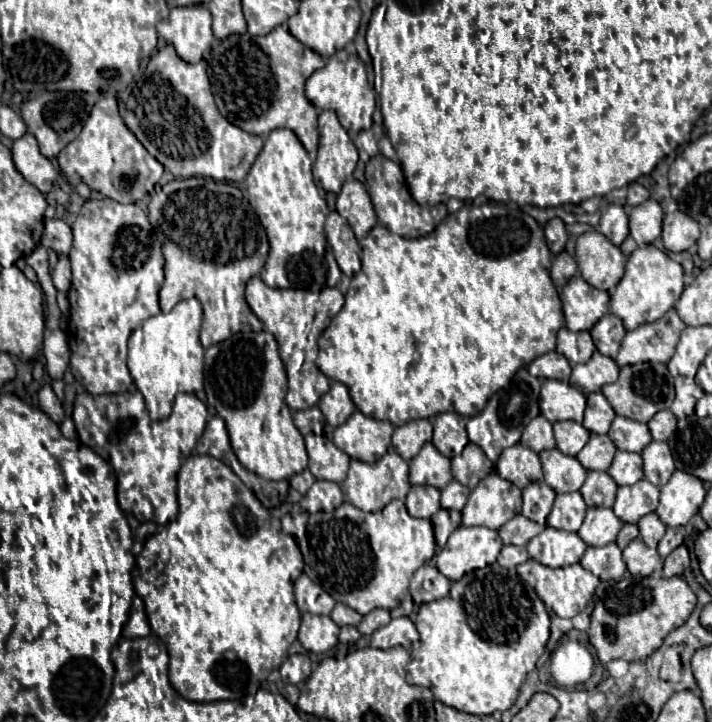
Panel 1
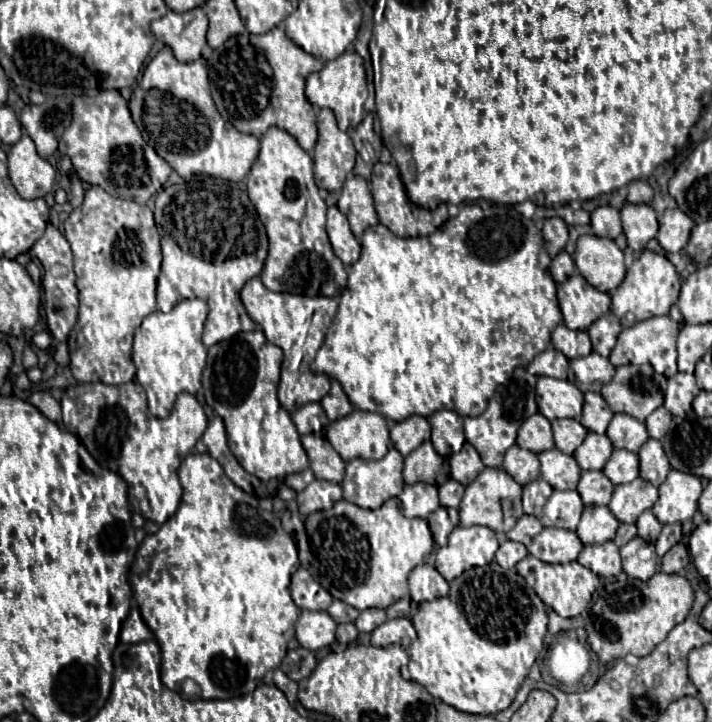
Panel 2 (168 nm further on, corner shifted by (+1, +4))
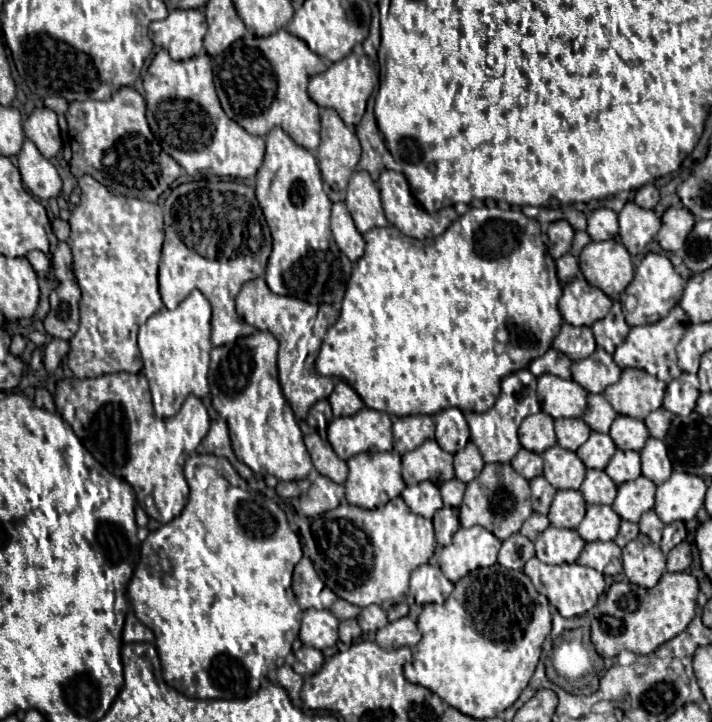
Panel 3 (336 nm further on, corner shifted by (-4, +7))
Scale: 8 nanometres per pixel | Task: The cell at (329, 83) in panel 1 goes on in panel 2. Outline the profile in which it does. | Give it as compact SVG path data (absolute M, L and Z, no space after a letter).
M345 51L333 61L327 61L325 67L317 73L311 73L307 77L307 87L305 87L307 99L321 107L321 109L331 109L337 117L339 129L347 131L347 127L357 127L363 117L365 117L365 101L367 101L367 83L365 83L365 69L363 69L363 59L355 51Z

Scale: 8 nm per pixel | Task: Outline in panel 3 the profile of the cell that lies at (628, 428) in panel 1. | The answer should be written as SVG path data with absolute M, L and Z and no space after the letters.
M616 416L610 428L610 438L620 450L642 450L648 440L648 428L644 422L630 416Z

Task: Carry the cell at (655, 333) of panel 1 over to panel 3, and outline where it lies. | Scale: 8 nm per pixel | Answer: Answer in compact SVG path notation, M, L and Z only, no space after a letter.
M676 306L676 308L672 308L672 312L666 318L662 318L662 320L658 320L654 324L630 328L630 334L626 336L624 344L620 344L616 348L616 352L614 352L616 364L620 368L640 368L640 370L646 370L648 374L652 374L652 376L656 376L658 380L664 380L664 382L676 380L676 376L682 374L678 364L676 364L676 360L678 360L676 358L676 346L682 340L688 324L690 324L690 320L688 320L686 312L680 306Z

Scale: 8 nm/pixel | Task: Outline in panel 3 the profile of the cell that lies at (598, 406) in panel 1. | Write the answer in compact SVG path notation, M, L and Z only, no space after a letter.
M590 394L588 396L588 410L584 414L584 422L594 432L608 432L612 420L616 418L616 410L610 406L610 402L602 394Z

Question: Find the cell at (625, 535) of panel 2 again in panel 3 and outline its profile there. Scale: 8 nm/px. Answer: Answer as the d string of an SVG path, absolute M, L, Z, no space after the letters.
M622 522L620 524L620 530L618 530L618 536L616 536L616 544L620 546L620 548L624 548L624 544L628 544L628 542L632 542L636 536L640 534L640 530L638 530L638 526L636 524L632 524L632 522Z

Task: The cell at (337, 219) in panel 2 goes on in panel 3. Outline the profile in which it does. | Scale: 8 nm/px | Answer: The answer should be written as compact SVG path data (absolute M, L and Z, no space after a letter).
M336 202L332 206L332 234L338 244L338 248L356 262L364 254L364 238L356 230L354 220L346 208L344 202Z

